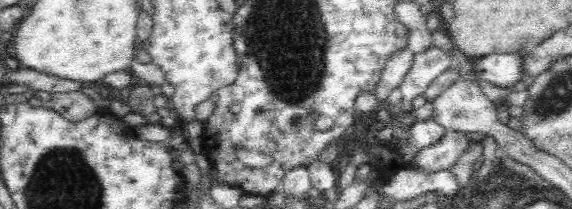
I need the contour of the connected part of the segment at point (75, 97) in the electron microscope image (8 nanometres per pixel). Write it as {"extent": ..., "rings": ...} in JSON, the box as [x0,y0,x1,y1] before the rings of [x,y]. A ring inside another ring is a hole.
{"extent":[44,92,99,122],"rings":[[[82,92],[52,94],[44,105],[72,122],[82,121],[99,109],[92,99]]]}

